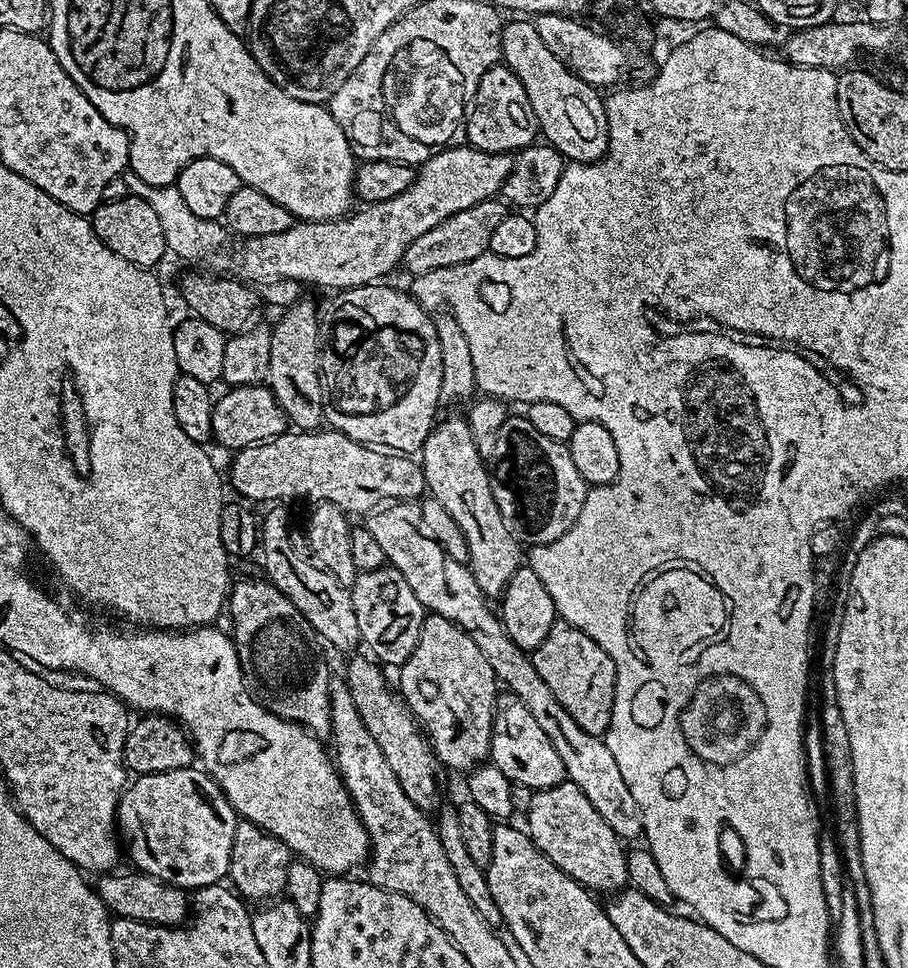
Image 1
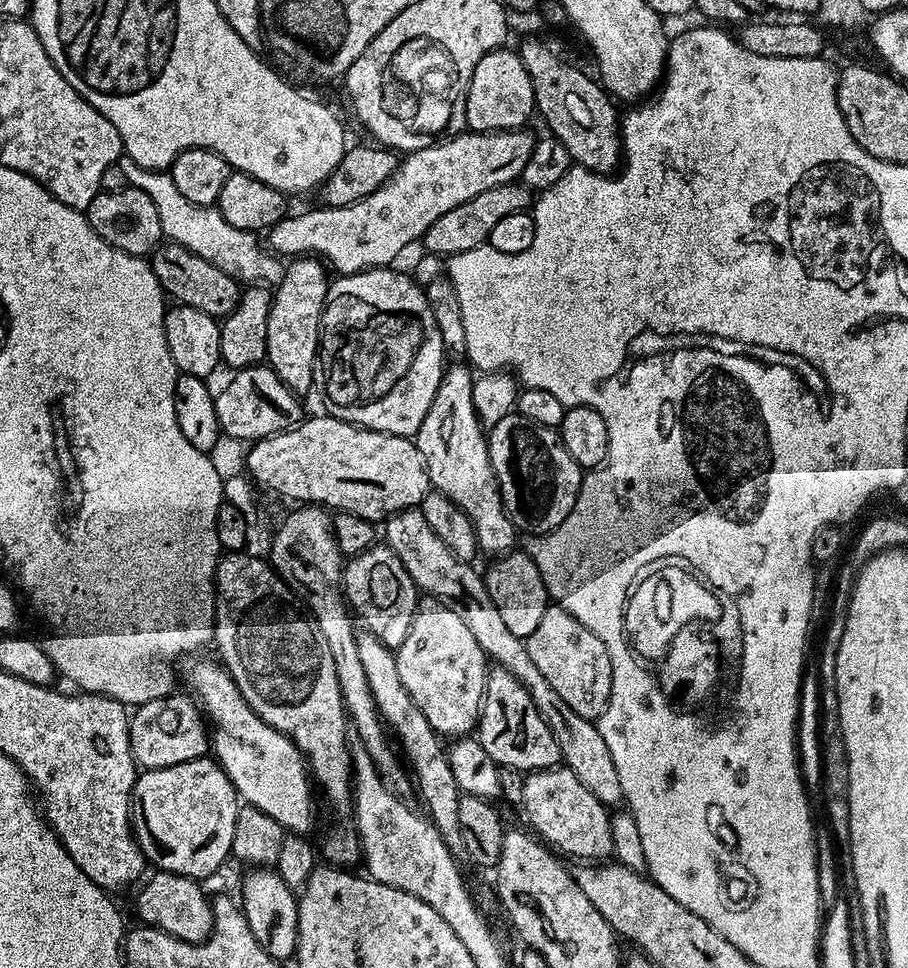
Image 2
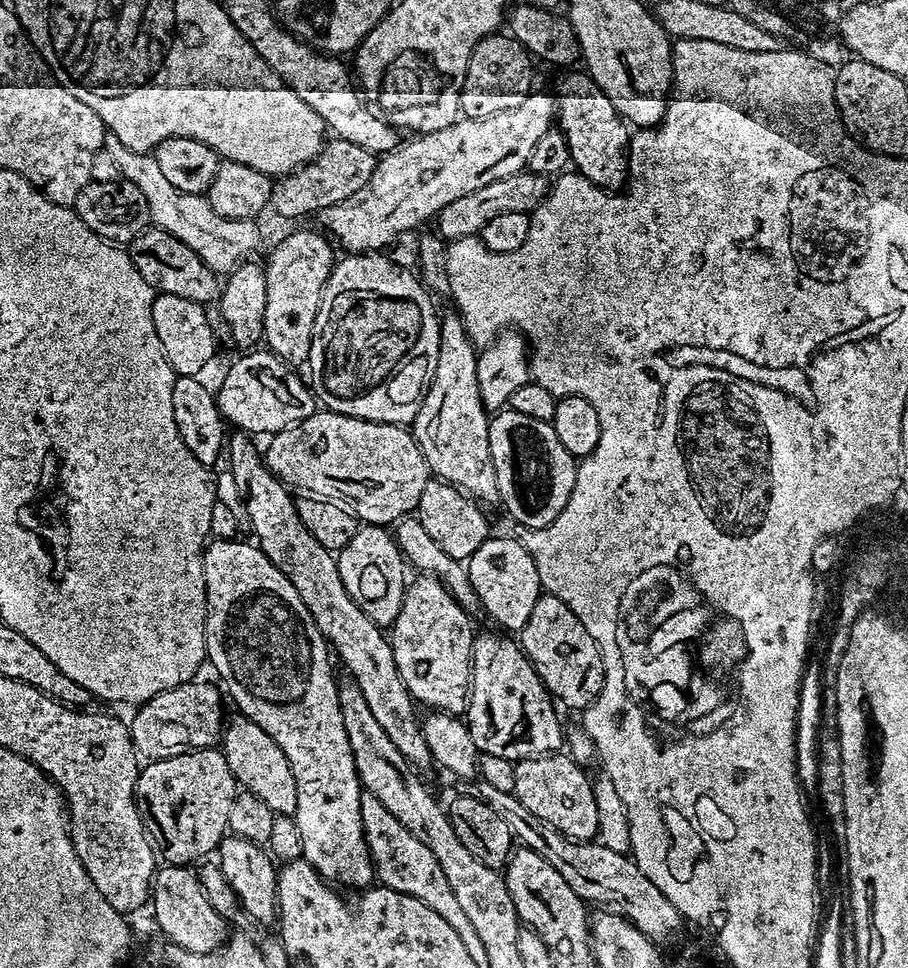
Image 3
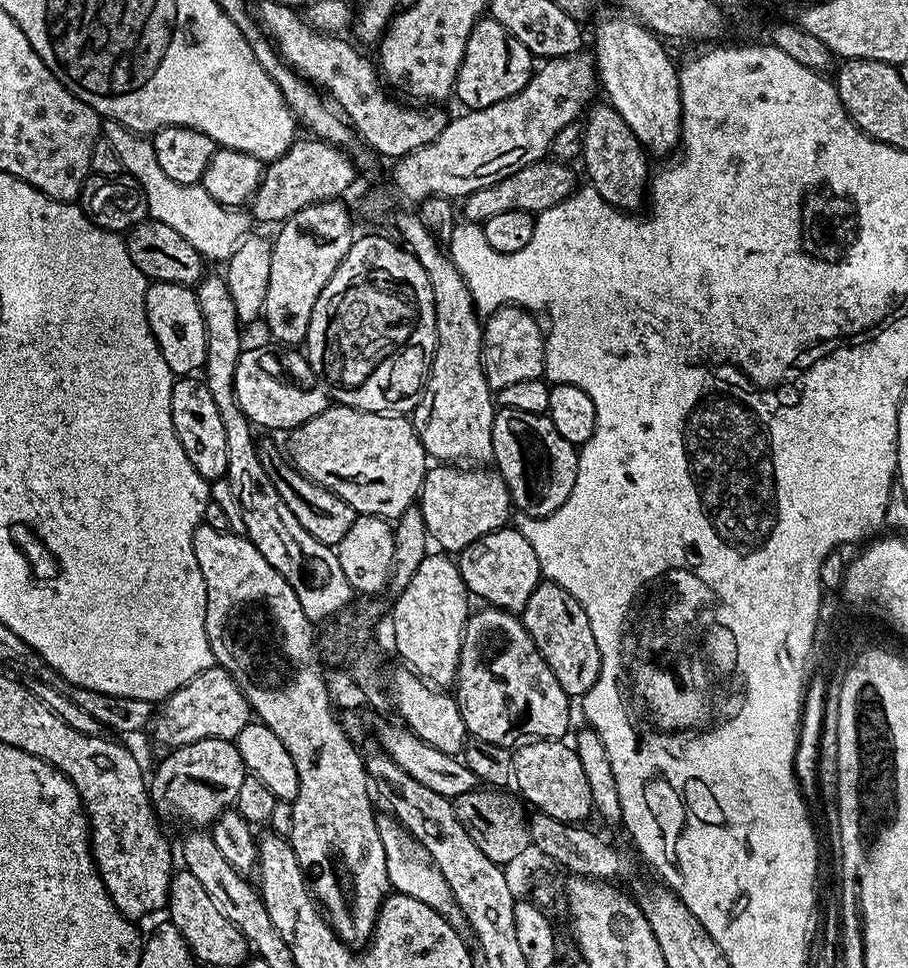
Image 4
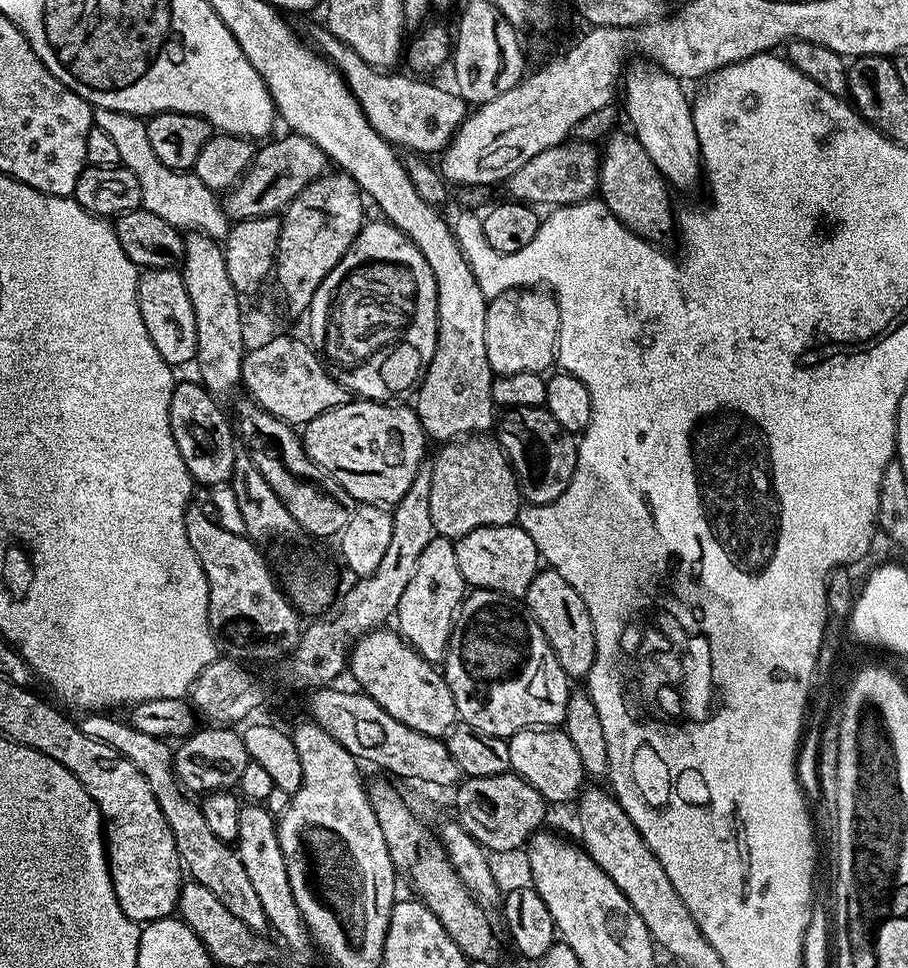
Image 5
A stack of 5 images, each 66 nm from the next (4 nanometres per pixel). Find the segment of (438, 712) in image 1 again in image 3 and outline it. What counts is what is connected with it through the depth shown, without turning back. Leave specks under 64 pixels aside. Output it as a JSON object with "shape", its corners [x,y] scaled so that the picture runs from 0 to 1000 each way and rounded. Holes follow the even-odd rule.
{"shape":[[[463,593],[445,610],[443,630],[430,647],[430,662],[441,701],[454,722],[482,736],[507,738],[514,732],[520,709],[520,662],[517,633],[482,595]]]}

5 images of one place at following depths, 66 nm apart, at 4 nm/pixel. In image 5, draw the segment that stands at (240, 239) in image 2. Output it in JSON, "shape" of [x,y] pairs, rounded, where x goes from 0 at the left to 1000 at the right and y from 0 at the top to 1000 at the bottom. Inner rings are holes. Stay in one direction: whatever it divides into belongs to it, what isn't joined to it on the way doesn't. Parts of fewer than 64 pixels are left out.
{"shape":[[[108,112],[102,115],[101,126],[105,131],[117,134],[117,139],[127,148],[133,170],[143,175],[148,184],[152,184],[152,192],[156,192],[154,209],[161,217],[174,221],[174,225],[183,225],[183,229],[199,238],[222,240],[235,246],[251,243],[253,228],[239,199],[228,194],[210,177],[194,178],[177,167],[174,159],[170,159],[170,154],[165,152],[163,130],[155,121]]]}

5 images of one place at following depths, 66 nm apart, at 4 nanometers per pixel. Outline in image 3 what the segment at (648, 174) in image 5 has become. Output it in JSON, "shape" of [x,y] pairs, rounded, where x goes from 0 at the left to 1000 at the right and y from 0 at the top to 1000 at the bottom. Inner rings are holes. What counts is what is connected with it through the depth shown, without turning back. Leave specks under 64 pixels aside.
{"shape":[[[646,75],[626,77],[612,93],[613,102],[613,127],[624,143],[624,151],[629,157],[629,168],[648,187],[654,188],[660,194],[670,197],[684,197],[692,188],[695,173],[695,142],[696,136],[691,125],[680,116],[680,112],[672,101],[661,93],[657,87],[646,79]]]}

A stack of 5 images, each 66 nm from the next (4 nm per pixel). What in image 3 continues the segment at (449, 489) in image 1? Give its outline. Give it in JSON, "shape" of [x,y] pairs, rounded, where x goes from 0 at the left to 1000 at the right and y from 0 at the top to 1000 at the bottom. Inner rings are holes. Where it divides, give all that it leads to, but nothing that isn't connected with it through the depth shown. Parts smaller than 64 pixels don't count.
{"shape":[[[506,324],[490,325],[485,332],[482,374],[478,378],[474,399],[461,414],[452,445],[477,493],[500,501],[525,519],[545,522],[550,518],[551,507],[546,501],[544,477],[540,473],[540,426],[531,415],[531,407],[526,405],[525,367],[525,356],[520,354],[511,339],[510,327]]]}

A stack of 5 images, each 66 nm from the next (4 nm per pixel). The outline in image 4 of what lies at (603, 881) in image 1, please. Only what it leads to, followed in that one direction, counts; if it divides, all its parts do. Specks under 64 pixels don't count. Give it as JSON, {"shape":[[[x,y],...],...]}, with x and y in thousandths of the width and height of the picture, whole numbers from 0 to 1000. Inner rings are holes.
{"shape":[[[583,763],[574,768],[564,777],[564,806],[569,819],[589,838],[606,841],[624,851],[639,851],[654,836],[650,824],[650,812],[645,809],[645,799],[641,796],[641,787],[637,787],[633,772],[621,770],[620,763],[593,764]]]}

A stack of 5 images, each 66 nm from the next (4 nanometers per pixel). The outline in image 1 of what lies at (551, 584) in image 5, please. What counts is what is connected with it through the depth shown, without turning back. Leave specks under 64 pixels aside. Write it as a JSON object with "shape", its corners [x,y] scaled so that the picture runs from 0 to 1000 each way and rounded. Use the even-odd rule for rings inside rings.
{"shape":[[[613,639],[606,647],[606,655],[601,655],[598,663],[585,675],[585,680],[588,692],[597,696],[597,705],[601,705],[610,721],[619,725],[623,738],[650,758],[664,761],[670,754],[678,720],[678,689],[672,676],[667,676],[667,671],[663,671],[663,667],[637,647]]]}

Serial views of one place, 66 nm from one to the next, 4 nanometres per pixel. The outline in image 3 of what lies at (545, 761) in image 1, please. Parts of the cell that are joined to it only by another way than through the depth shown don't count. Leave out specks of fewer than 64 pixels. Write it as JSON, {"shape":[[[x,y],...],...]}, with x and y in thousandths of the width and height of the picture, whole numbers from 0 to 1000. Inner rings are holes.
{"shape":[[[533,653],[530,657],[528,654],[520,662],[520,709],[515,717],[513,747],[518,762],[522,762],[525,778],[565,787],[616,778],[623,769],[623,752],[617,749],[608,716],[595,704],[595,698],[572,664],[563,656],[546,653]]]}

